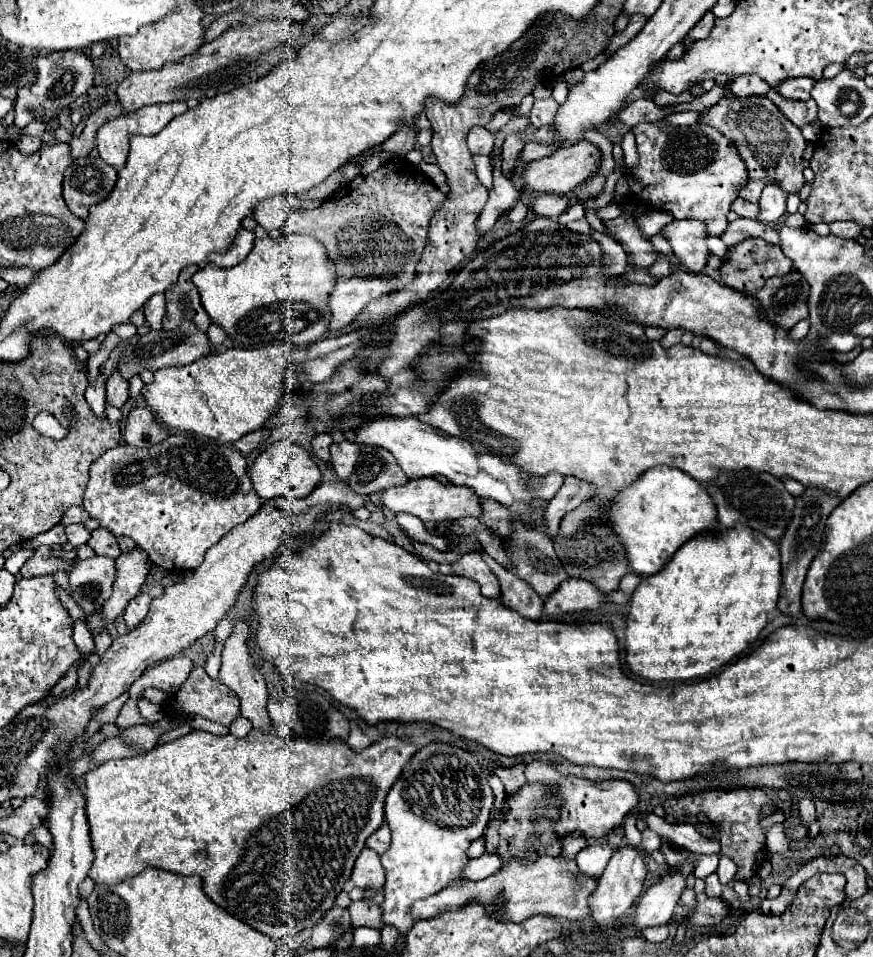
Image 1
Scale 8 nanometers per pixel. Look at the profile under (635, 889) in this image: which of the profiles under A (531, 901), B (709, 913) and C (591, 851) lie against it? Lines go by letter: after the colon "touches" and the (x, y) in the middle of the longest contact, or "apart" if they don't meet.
A: touches (591, 893)
B: apart
C: touches (607, 864)

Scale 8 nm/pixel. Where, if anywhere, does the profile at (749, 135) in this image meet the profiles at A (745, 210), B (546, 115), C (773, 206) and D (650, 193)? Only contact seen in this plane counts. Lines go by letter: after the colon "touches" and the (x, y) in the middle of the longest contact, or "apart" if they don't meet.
A: touches (747, 200)
B: apart
C: touches (772, 184)
D: touches (735, 148)

